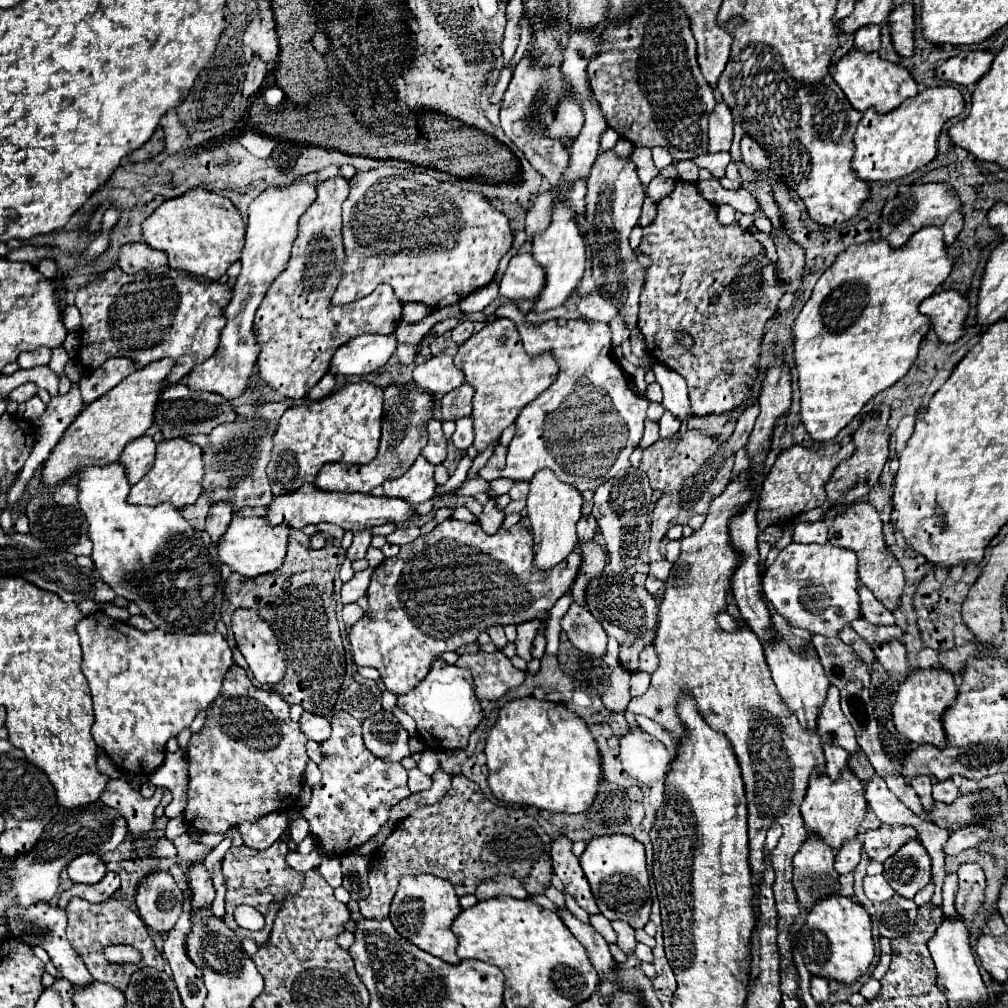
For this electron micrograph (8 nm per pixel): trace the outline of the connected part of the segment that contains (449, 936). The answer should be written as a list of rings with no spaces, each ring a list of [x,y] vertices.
[[[418,874],[418,876],[400,878],[398,892],[390,906],[390,920],[392,920],[394,928],[400,932],[400,936],[410,940],[418,948],[422,948],[428,954],[438,956],[450,964],[458,964],[458,960],[460,960],[456,956],[458,938],[452,934],[450,926],[458,918],[460,912],[462,912],[462,908],[458,904],[458,896],[456,896],[452,884],[448,884],[448,880],[442,880],[432,874]]]

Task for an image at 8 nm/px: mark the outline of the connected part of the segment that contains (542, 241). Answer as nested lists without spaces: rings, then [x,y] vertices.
[[[556,200],[556,206],[552,208],[550,226],[534,236],[532,246],[534,246],[532,250],[534,260],[546,270],[546,286],[534,304],[534,312],[544,312],[562,306],[584,274],[584,262],[586,262],[584,238],[576,226],[576,214],[570,210],[570,206],[564,200]]]

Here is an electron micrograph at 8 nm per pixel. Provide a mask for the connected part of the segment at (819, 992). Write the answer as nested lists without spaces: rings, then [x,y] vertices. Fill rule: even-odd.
[[[812,976],[812,996],[818,1004],[824,1004],[830,998],[830,990],[828,990],[828,980],[820,978],[820,976]]]

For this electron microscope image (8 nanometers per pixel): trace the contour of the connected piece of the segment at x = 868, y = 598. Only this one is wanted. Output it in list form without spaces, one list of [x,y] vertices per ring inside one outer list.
[[[858,582],[858,596],[860,596],[860,612],[866,620],[870,620],[872,624],[894,624],[894,616],[892,612],[876,600],[876,596],[862,584]]]

